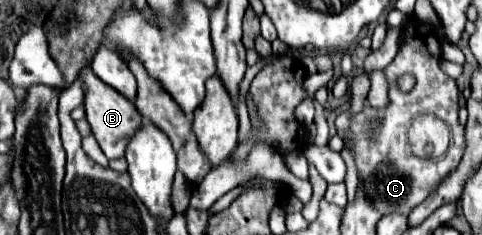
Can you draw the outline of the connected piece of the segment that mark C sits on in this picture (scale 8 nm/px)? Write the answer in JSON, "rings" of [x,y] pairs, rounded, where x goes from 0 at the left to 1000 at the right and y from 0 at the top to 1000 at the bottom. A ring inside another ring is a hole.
{"rings":[[[849,68],[844,102],[836,111],[832,196],[820,255],[795,298],[803,357],[807,357],[807,451],[799,460],[761,460],[753,485],[728,494],[720,553],[699,553],[699,579],[712,587],[716,630],[732,647],[732,681],[745,732],[745,766],[766,868],[799,911],[840,911],[869,877],[907,791],[948,723],[956,689],[956,655],[965,647],[965,545],[952,519],[952,383],[940,332],[932,332],[911,289],[915,272],[915,179],[902,128],[890,102],[869,94],[861,68]],[[828,315],[857,315],[865,357],[853,391],[832,391],[824,374]],[[865,477],[890,477],[915,502],[936,553],[936,604],[923,655],[898,672],[869,672],[857,655],[853,613],[844,604],[844,536],[865,494]],[[786,502],[790,545],[786,562],[766,587],[761,528],[766,511]]]}

